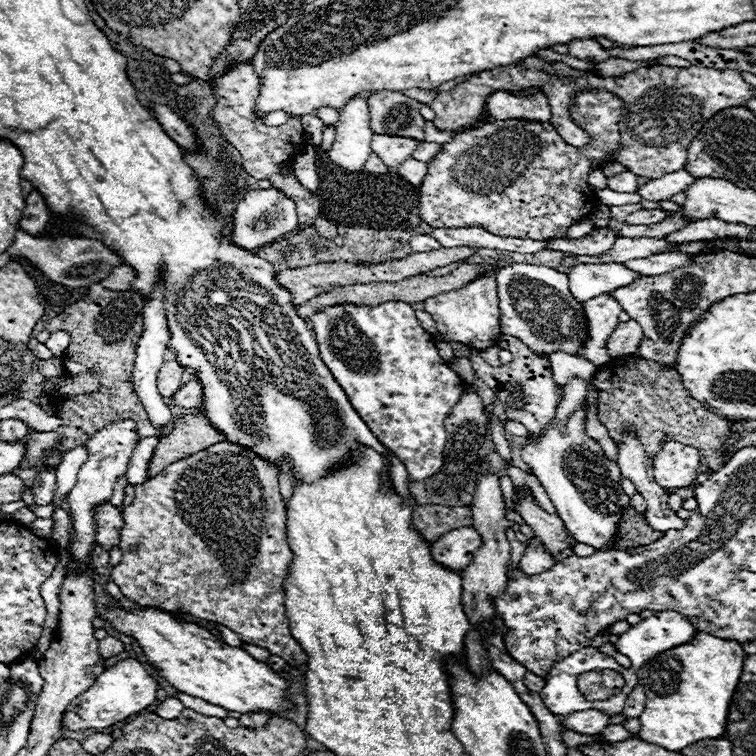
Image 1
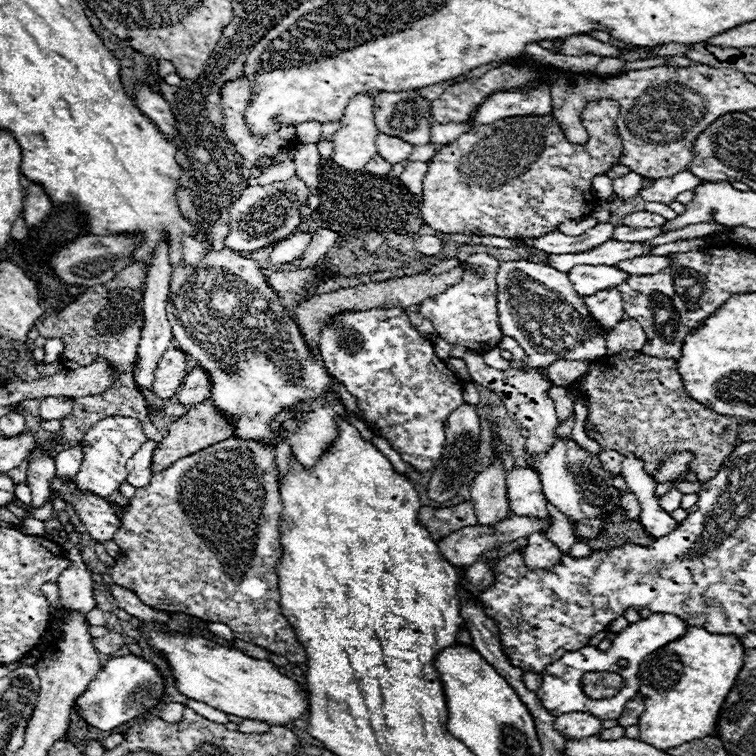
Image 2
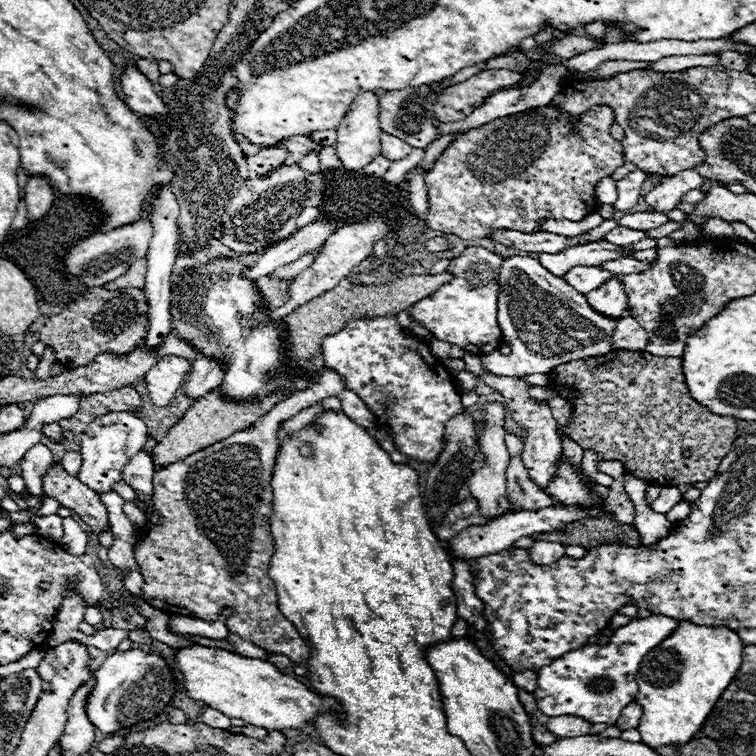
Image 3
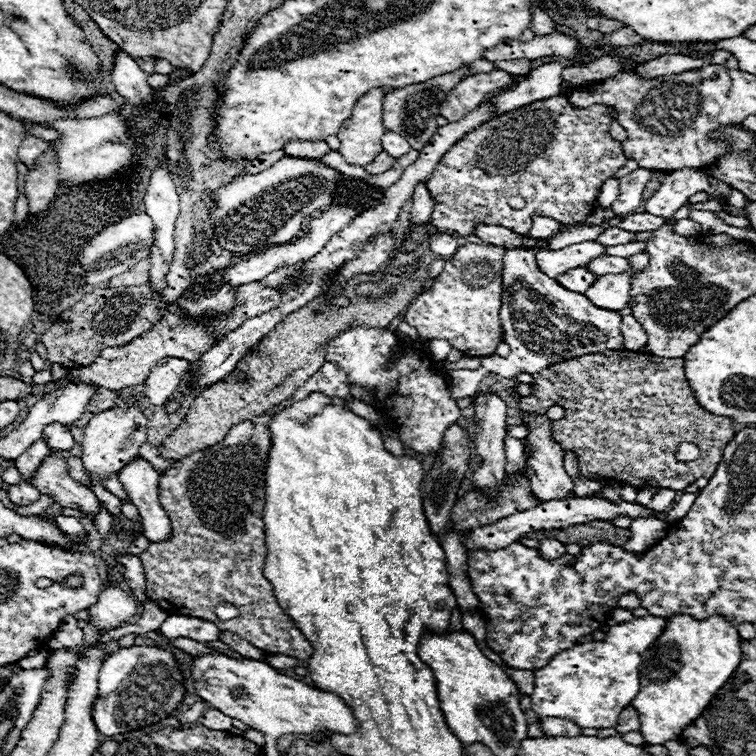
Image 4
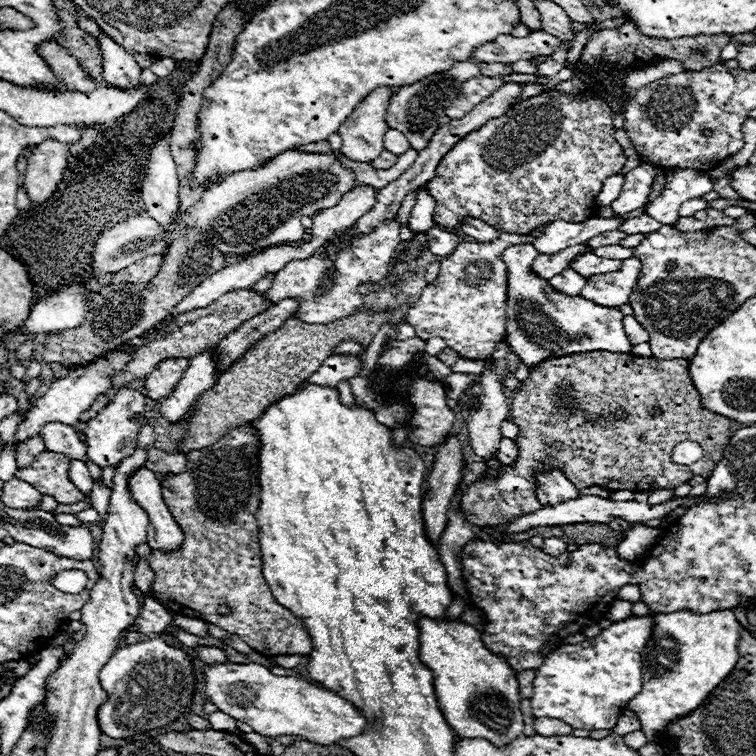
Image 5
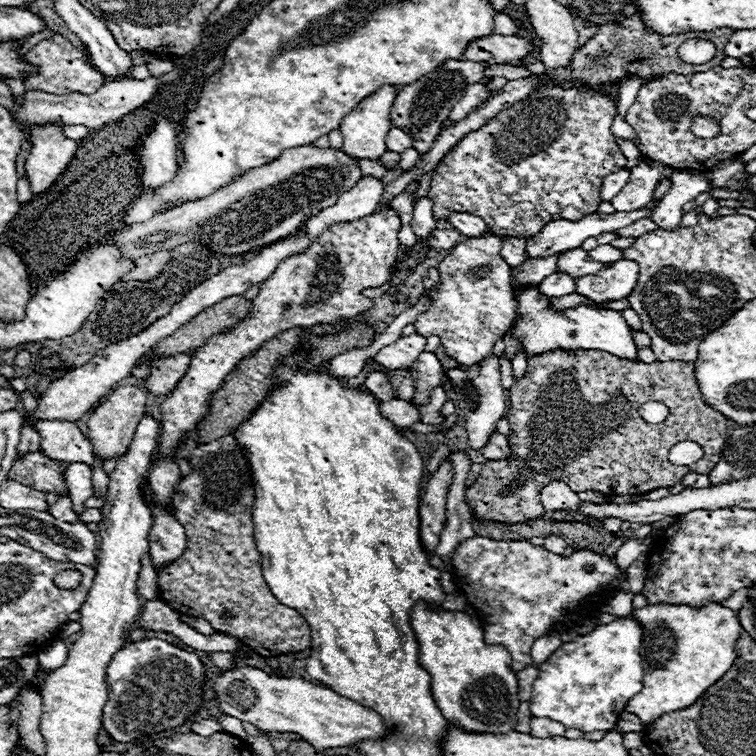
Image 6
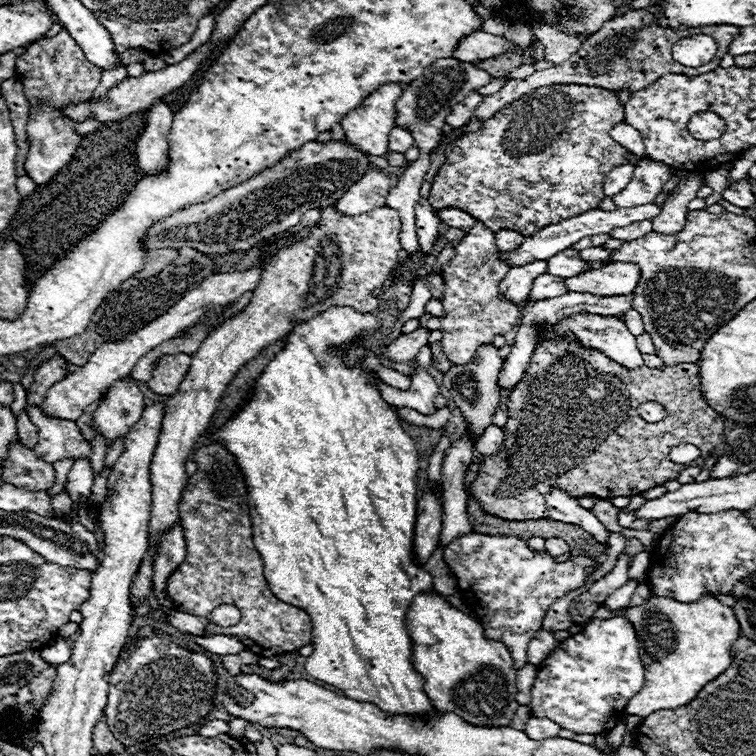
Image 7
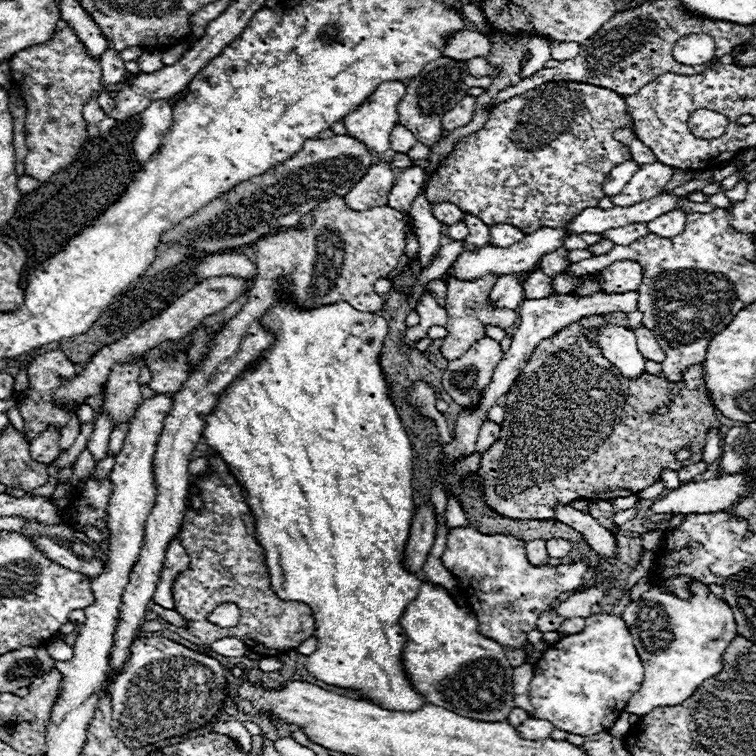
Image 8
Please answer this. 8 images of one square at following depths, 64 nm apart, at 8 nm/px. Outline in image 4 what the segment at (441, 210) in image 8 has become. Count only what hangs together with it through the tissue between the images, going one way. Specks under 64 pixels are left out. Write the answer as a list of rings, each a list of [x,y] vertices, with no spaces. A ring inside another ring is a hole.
[[[480,224],[474,228],[474,236],[488,242],[488,244],[502,244],[506,248],[514,246],[534,246],[540,248],[542,240],[522,240],[520,234],[514,234],[502,226],[490,226],[490,224]]]

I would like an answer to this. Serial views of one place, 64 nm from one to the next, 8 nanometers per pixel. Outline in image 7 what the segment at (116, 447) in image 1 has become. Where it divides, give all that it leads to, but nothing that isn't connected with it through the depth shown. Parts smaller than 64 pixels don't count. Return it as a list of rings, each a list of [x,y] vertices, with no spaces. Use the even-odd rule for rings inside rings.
[[[130,376],[118,378],[104,394],[102,404],[94,412],[94,430],[102,432],[106,442],[110,444],[112,438],[126,436],[130,432],[130,426],[138,422],[142,410],[142,390],[130,380]]]

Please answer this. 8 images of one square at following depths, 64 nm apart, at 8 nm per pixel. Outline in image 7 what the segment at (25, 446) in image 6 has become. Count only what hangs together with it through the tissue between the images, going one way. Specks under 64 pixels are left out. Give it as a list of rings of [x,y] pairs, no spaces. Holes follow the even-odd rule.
[[[26,410],[20,414],[20,420],[18,420],[18,438],[28,448],[34,448],[34,444],[38,442],[38,426],[30,420]]]

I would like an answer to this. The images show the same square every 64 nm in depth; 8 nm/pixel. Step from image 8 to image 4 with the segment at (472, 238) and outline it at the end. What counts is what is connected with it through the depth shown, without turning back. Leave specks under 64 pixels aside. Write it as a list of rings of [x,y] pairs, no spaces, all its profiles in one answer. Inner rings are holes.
[[[538,218],[538,222],[530,230],[530,234],[524,238],[548,238],[548,234],[558,230],[558,226],[560,226],[560,222],[556,222],[552,218]],[[464,244],[454,256],[444,264],[440,276],[424,290],[406,310],[404,320],[418,330],[422,338],[442,338],[448,340],[452,348],[464,352],[466,356],[490,356],[502,342],[504,330],[500,324],[502,306],[502,256],[504,246],[484,246],[484,244]]]

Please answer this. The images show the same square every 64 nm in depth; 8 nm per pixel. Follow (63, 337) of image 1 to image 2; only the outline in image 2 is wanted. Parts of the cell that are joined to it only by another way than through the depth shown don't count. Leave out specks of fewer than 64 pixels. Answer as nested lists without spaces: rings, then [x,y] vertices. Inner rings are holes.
[[[52,338],[52,340],[46,340],[44,344],[44,360],[42,364],[50,364],[50,362],[56,362],[60,360],[60,354],[62,354],[62,342],[58,338]]]

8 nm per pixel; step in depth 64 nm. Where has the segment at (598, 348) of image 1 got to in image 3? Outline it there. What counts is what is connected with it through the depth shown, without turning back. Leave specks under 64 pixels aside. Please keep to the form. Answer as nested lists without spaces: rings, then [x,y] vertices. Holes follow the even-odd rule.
[[[618,276],[606,280],[602,286],[592,290],[590,294],[586,294],[586,300],[590,300],[590,306],[594,306],[594,310],[598,310],[602,314],[610,314],[612,318],[620,318],[628,304],[624,284]]]

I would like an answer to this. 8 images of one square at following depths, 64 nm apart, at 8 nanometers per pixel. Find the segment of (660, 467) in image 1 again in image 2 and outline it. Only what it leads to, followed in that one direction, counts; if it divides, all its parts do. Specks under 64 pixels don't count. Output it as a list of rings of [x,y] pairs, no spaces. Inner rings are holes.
[[[684,450],[680,454],[674,454],[670,460],[664,462],[662,470],[656,474],[656,482],[666,484],[666,482],[680,482],[686,476],[686,468],[692,462],[692,456]]]

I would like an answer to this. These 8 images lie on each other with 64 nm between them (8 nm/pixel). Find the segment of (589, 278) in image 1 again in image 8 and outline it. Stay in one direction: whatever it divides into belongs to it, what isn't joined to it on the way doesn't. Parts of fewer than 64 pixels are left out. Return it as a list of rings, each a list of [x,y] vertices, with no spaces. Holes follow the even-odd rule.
[[[540,270],[530,272],[528,278],[522,282],[526,298],[548,298],[550,296],[550,276],[542,274]]]

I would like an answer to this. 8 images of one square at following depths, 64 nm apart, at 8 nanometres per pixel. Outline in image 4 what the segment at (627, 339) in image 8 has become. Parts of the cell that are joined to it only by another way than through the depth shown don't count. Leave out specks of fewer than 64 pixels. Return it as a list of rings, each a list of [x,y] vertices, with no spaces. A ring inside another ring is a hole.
[[[534,248],[506,250],[502,286],[504,292],[500,322],[504,326],[504,342],[510,346],[510,356],[500,358],[492,354],[488,358],[490,366],[482,366],[476,372],[472,370],[448,372],[446,376],[454,400],[474,394],[480,386],[480,378],[486,376],[488,372],[496,372],[504,378],[516,378],[518,372],[534,374],[538,370],[544,370],[544,366],[562,362],[566,358],[596,354],[604,350],[624,350],[624,338],[620,332],[622,316],[618,312],[598,308],[592,302],[588,302],[586,296],[570,294],[570,290],[562,290],[558,282],[546,278],[546,274],[542,274],[536,266]]]

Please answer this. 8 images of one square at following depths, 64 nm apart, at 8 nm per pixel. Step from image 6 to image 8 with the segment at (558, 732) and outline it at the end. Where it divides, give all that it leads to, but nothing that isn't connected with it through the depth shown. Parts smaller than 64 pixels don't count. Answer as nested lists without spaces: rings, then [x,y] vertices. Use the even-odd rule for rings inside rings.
[[[528,718],[524,720],[518,728],[518,734],[526,740],[540,740],[540,738],[548,738],[550,732],[554,730],[554,726],[546,720],[538,720],[538,718]]]

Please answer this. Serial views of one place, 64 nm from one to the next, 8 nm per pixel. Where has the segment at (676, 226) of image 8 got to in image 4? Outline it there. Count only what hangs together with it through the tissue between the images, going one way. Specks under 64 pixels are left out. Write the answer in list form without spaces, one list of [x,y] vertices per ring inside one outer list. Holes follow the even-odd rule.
[[[674,170],[668,172],[656,194],[646,200],[646,212],[672,220],[674,212],[682,208],[696,192],[708,192],[710,178],[704,170]]]

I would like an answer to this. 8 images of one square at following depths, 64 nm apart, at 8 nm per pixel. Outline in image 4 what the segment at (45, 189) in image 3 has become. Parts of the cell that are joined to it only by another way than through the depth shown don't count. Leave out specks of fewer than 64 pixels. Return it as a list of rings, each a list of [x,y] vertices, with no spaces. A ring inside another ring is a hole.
[[[50,148],[36,160],[36,166],[30,168],[26,174],[24,194],[28,198],[32,214],[42,212],[50,204],[50,200],[56,196],[58,184],[58,152]]]

